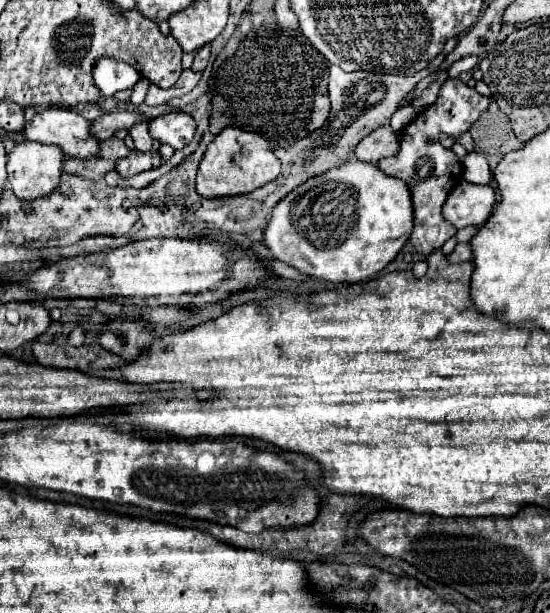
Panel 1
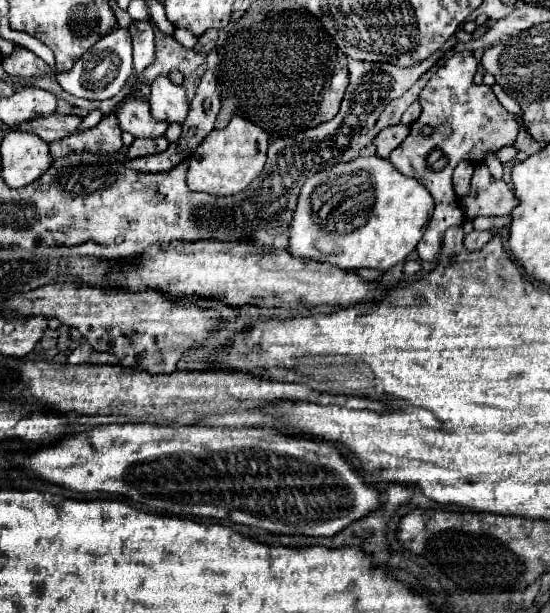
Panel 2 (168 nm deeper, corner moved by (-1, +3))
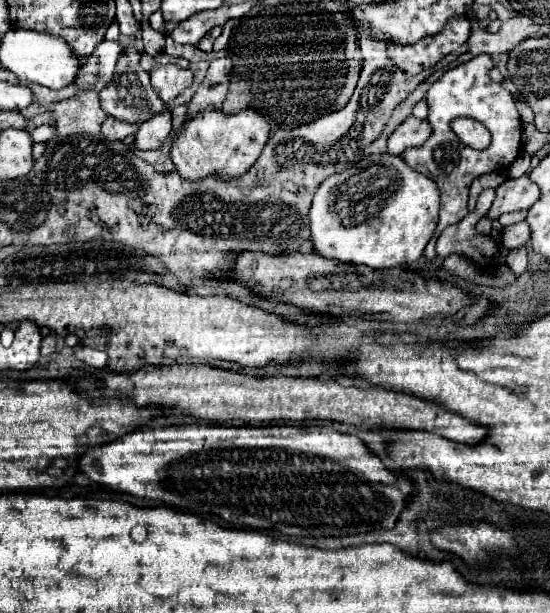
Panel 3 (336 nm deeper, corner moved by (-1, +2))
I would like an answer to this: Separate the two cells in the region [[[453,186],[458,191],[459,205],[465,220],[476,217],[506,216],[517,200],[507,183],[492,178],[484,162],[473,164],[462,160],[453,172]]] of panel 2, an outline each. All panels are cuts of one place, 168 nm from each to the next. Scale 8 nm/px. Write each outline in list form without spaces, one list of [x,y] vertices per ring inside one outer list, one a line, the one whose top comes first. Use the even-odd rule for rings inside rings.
[[[462,160],[453,172],[453,186],[458,191],[458,197],[465,196],[470,190],[470,182],[475,170],[475,164],[469,160]]]
[[[484,162],[475,164],[475,170],[470,182],[470,190],[465,196],[459,197],[459,205],[464,212],[465,220],[473,221],[476,217],[485,216],[506,216],[509,215],[516,207],[517,200],[513,193],[513,188],[510,189],[507,183],[503,180],[492,178],[488,167]]]

